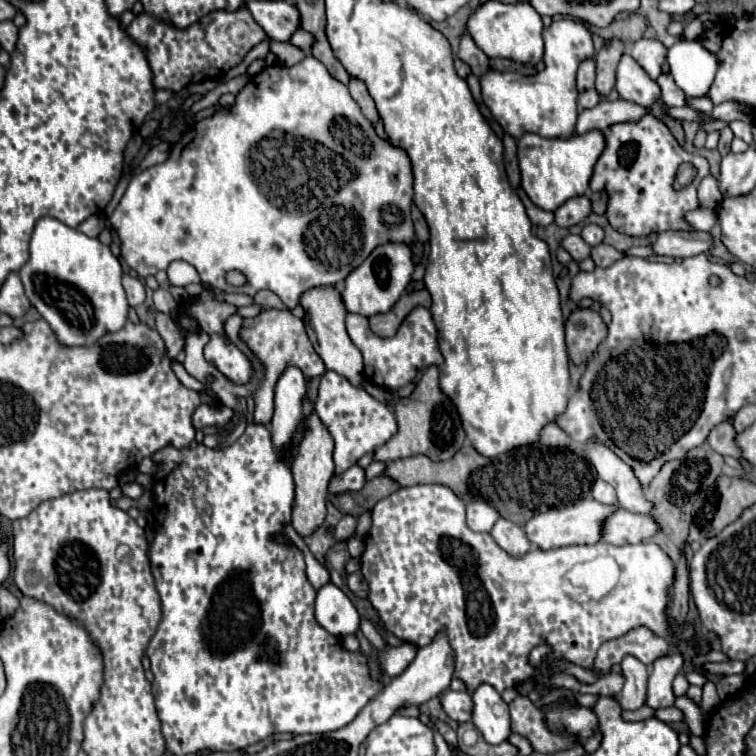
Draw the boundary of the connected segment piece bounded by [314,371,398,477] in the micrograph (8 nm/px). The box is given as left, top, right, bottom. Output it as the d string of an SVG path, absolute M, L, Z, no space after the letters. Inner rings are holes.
M326 371L322 375L320 387L318 387L318 399L314 407L316 407L316 415L320 417L320 421L326 425L326 429L330 431L334 439L334 465L336 465L334 475L336 477L344 473L348 467L352 467L368 451L374 451L380 445L384 445L398 431L396 417L386 405L376 401L362 387L354 387L346 377L334 371Z

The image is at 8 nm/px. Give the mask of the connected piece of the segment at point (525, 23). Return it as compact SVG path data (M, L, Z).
M488 1L478 7L478 11L468 21L468 31L476 45L488 57L500 57L518 61L524 65L536 65L544 57L544 39L542 39L542 19L528 3L502 5L498 1Z

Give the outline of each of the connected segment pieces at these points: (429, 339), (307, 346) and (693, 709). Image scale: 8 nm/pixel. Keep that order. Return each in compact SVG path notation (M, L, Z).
M414 307L412 313L400 325L398 333L390 339L382 339L382 337L374 335L368 329L368 321L360 315L354 315L354 313L346 315L346 329L348 329L348 335L354 341L354 345L364 355L366 379L378 387L388 389L388 391L396 391L396 389L408 385L410 381L416 379L418 371L428 369L430 365L440 367L444 363L444 357L438 347L438 329L432 321L432 313L426 307Z
M270 309L270 311L262 311L256 317L248 317L242 321L238 335L248 345L248 349L256 355L256 359L264 365L264 379L256 391L254 421L268 425L272 421L272 413L274 413L274 387L276 387L280 375L284 373L284 369L292 365L292 367L298 367L306 377L318 377L318 375L322 375L324 367L322 367L318 353L312 349L312 343L308 341L302 319L294 317L290 311Z
M686 695L678 697L674 705L676 705L678 709L682 709L682 713L684 713L684 717L686 717L686 723L688 723L688 727L690 727L690 731L692 731L692 735L704 737L706 729L704 729L704 723L702 723L702 711L698 709L698 705L694 705Z

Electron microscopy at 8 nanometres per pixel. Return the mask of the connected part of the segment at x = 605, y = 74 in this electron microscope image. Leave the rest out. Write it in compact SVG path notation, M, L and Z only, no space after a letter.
M618 39L604 43L600 53L596 55L596 91L604 97L614 89L616 83L616 65L624 53L624 43Z

